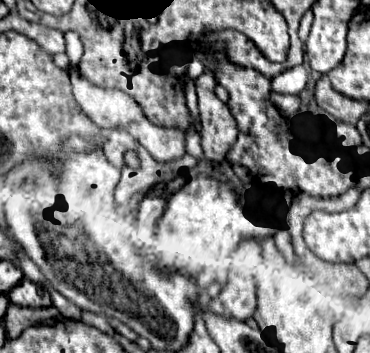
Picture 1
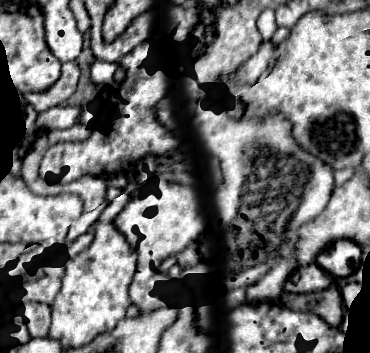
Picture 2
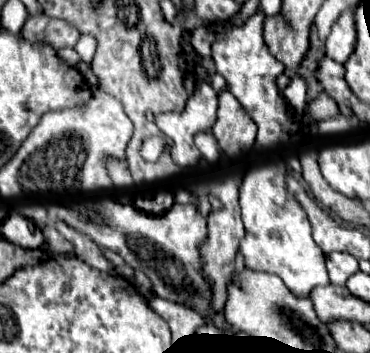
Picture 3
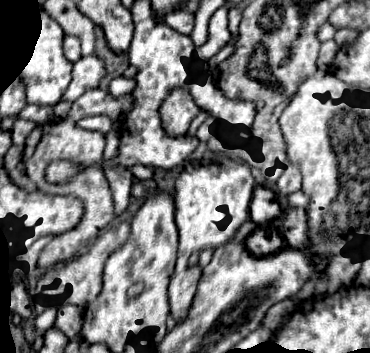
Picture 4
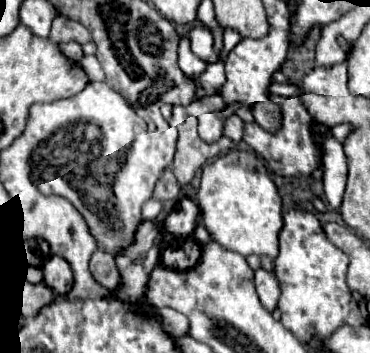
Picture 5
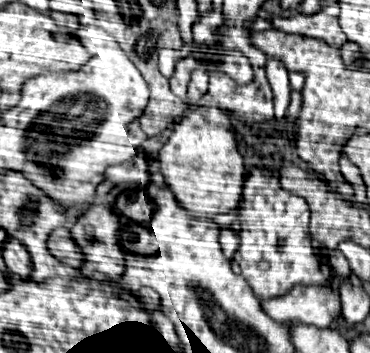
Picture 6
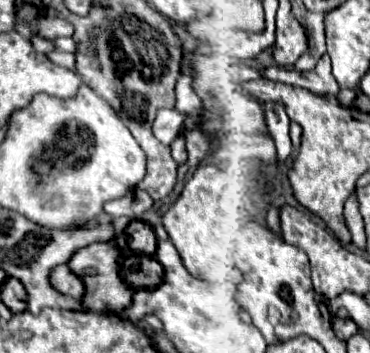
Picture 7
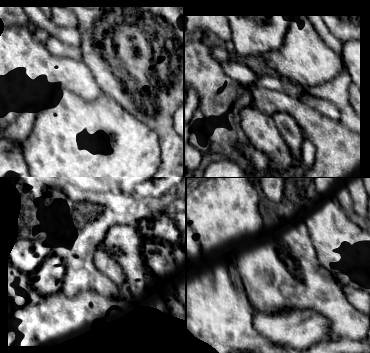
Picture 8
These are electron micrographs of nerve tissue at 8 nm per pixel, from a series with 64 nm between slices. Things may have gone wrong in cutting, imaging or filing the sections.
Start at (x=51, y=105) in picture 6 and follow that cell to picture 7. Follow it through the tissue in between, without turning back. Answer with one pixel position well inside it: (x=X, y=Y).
(x=60, y=156)

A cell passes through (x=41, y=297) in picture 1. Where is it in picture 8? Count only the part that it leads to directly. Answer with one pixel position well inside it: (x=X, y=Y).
(x=49, y=276)

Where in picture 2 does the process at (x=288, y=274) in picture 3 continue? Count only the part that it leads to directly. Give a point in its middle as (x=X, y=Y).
(x=93, y=298)

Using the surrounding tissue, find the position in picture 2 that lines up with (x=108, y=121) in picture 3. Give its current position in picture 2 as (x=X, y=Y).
(x=209, y=127)

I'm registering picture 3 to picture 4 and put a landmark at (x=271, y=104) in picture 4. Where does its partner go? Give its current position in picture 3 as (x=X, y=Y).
(x=141, y=114)

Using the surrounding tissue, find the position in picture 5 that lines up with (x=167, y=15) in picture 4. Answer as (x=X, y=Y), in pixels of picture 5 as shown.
(x=248, y=25)

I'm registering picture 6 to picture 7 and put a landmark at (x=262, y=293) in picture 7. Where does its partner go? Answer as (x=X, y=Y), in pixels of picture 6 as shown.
(x=256, y=246)

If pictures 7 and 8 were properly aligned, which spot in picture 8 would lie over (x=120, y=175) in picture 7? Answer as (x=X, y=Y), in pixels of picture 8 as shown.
(x=140, y=174)

